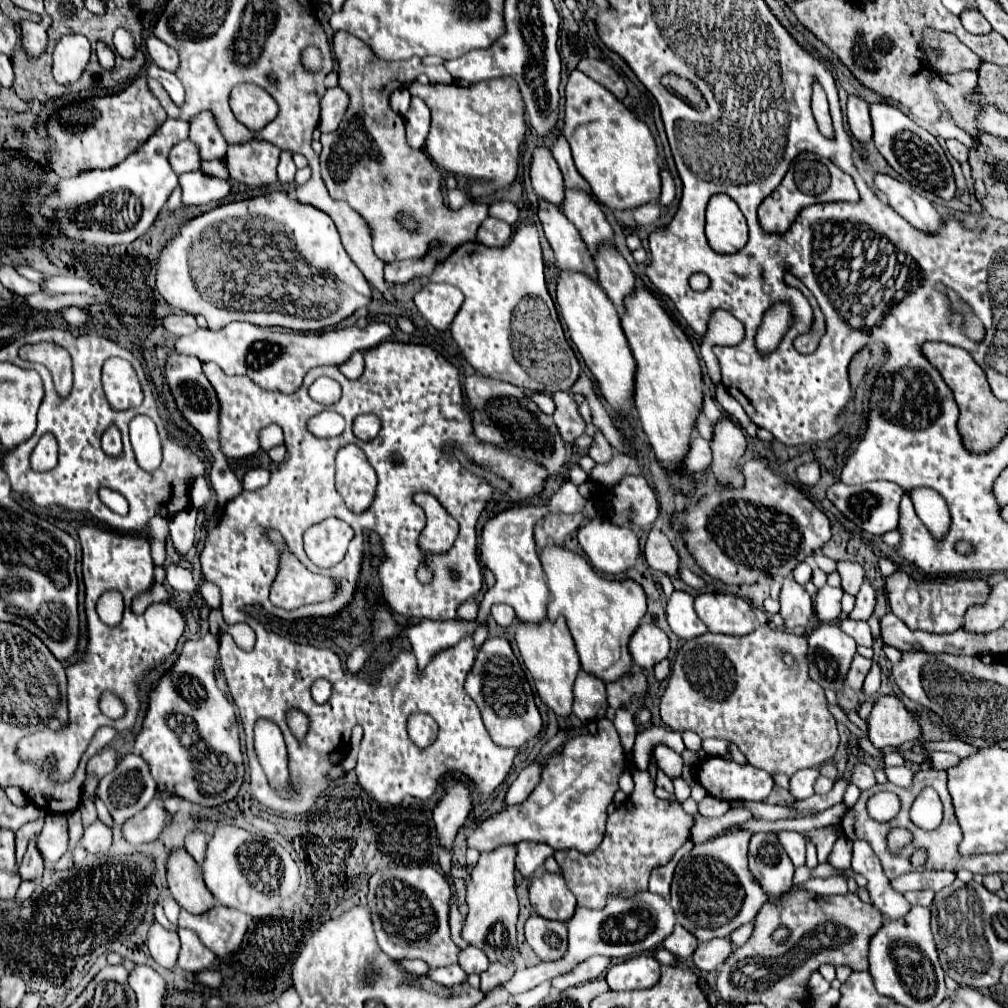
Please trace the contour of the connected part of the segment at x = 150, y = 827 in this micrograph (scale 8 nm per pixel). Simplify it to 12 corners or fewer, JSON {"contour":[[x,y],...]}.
{"contour":[[154,799],[142,813],[122,823],[130,845],[158,839],[166,823],[166,809]]}

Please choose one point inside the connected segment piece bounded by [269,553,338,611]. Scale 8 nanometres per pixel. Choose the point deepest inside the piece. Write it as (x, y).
(295, 586)

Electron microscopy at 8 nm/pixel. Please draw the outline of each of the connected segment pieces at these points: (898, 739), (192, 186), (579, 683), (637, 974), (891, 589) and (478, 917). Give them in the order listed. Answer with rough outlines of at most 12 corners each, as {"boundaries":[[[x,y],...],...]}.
{"boundaries":[[[882,697],[868,717],[870,743],[880,749],[922,735],[898,697]],[[202,171],[180,175],[182,205],[228,197],[230,179]],[[580,671],[574,715],[596,721],[606,715],[606,685]],[[636,955],[612,965],[612,991],[648,989],[660,977],[660,963]],[[886,577],[890,611],[910,629],[952,633],[970,605],[982,579]],[[514,845],[482,853],[462,939],[490,963],[518,953]]]}

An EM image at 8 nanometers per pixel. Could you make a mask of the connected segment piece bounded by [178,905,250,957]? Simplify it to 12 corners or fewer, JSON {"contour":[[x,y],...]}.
{"contour":[[222,905],[180,913],[178,927],[226,957],[242,945],[250,919]]}

